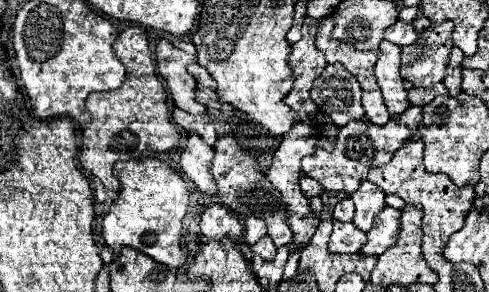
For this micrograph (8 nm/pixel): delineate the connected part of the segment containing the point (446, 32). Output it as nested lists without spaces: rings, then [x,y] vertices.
[[[452,21],[432,23],[424,31],[424,45],[418,47],[418,53],[416,43],[412,43],[410,47],[402,47],[402,79],[412,83],[414,87],[430,87],[442,81],[446,75],[448,51],[454,47],[452,31]]]

